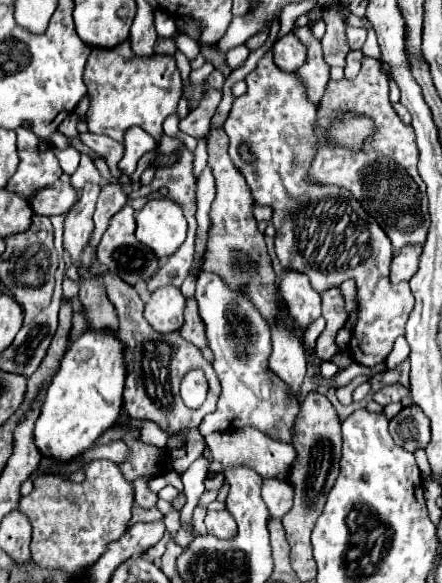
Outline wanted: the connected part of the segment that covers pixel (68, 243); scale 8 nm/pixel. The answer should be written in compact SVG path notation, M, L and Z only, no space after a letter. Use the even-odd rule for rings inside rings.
M87 184L81 190L81 200L65 216L63 246L69 252L71 262L75 264L77 270L79 270L79 266L83 266L79 262L79 258L83 254L83 246L87 246L87 238L91 238L91 230L93 230L91 216L93 216L93 210L95 210L99 190L101 190L101 186Z

